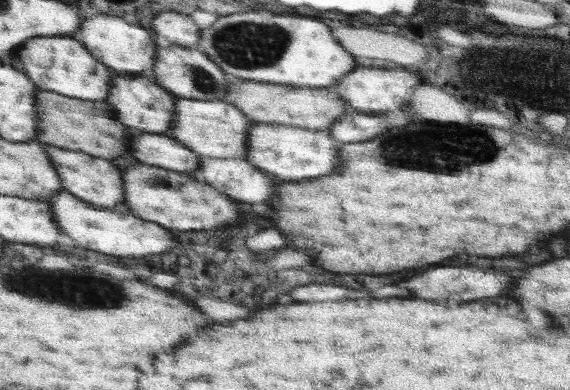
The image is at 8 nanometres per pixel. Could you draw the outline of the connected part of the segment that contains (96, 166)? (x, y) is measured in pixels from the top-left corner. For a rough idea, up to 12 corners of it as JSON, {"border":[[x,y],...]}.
{"border":[[48,148],[62,189],[112,209],[124,171],[93,154]]}

